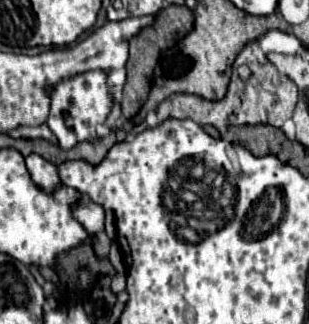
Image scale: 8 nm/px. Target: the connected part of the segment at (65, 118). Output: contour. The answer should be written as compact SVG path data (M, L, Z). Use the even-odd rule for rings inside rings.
M95 69L95 71L87 71L87 73L79 73L75 77L63 79L57 85L47 89L47 95L51 99L47 125L63 149L73 149L77 143L97 139L95 127L105 123L107 115L113 109L113 101L115 101L107 79L109 79L107 71Z

